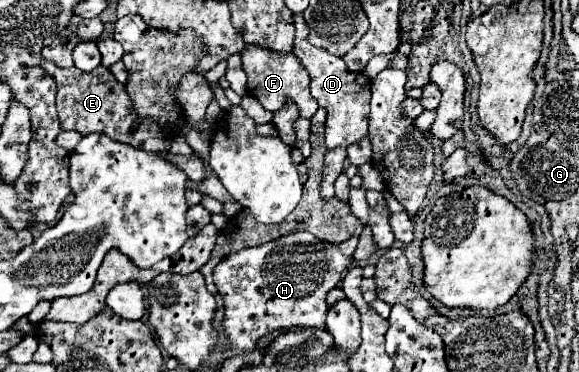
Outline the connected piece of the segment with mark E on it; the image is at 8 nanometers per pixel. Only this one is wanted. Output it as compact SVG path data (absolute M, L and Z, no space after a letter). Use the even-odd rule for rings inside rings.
M42 60L42 66L46 74L54 78L58 88L56 110L62 130L78 130L82 136L88 136L92 132L106 134L116 142L124 142L130 144L132 148L148 152L170 150L170 140L164 134L160 134L156 122L152 122L150 118L140 118L132 110L132 100L128 98L126 88L114 78L114 74L108 68L98 66L92 72L80 72L78 68L60 68L48 60Z

